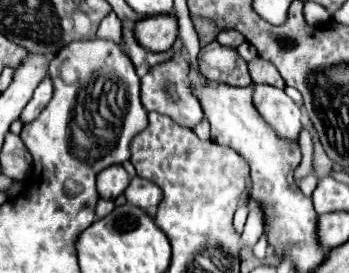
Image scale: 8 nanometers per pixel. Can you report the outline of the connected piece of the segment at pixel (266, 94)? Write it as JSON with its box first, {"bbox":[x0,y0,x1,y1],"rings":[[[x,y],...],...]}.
{"bbox":[252,83,302,139],"rings":[[[254,83],[252,87],[252,103],[260,111],[260,115],[270,123],[270,127],[282,139],[298,139],[298,133],[302,129],[302,111],[298,109],[298,105],[278,87],[260,83]]]}

